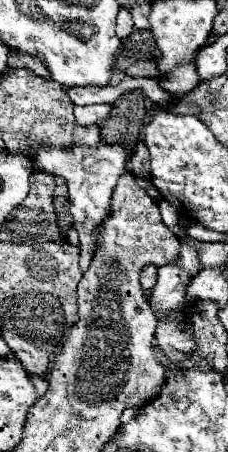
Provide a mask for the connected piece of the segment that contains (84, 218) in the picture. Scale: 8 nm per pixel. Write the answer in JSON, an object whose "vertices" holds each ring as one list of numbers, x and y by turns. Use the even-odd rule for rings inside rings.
{"vertices":[[48,144,38,148,34,166,46,174,60,176,68,182,68,210,74,220,74,228,80,234,80,270,86,272,90,260,98,248,98,228,112,214,112,192,122,174,128,172,126,162,130,152,120,144,98,144,94,148,84,144,72,144,70,148,50,148]]}

